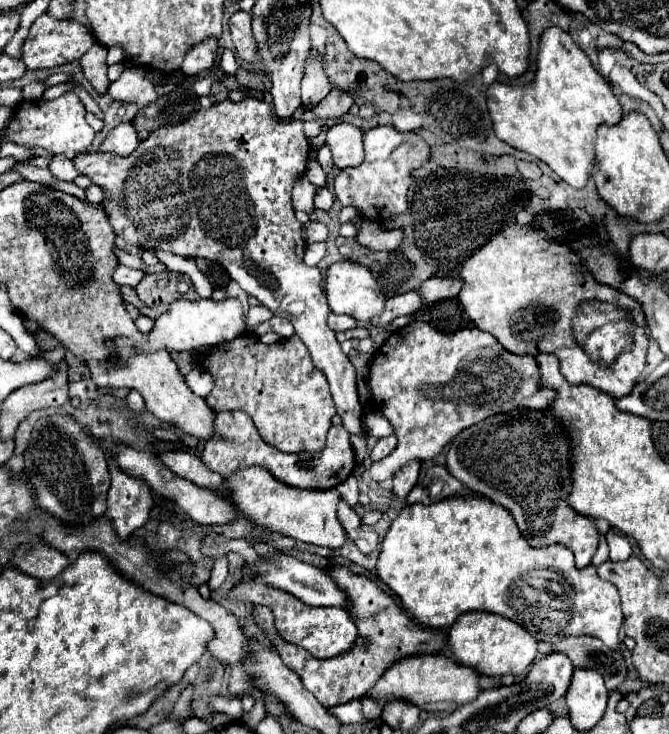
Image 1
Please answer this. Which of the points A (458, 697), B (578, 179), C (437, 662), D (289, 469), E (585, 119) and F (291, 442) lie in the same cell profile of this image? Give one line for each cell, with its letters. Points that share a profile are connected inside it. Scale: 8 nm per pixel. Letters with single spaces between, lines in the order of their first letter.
A C
B E
D
F

